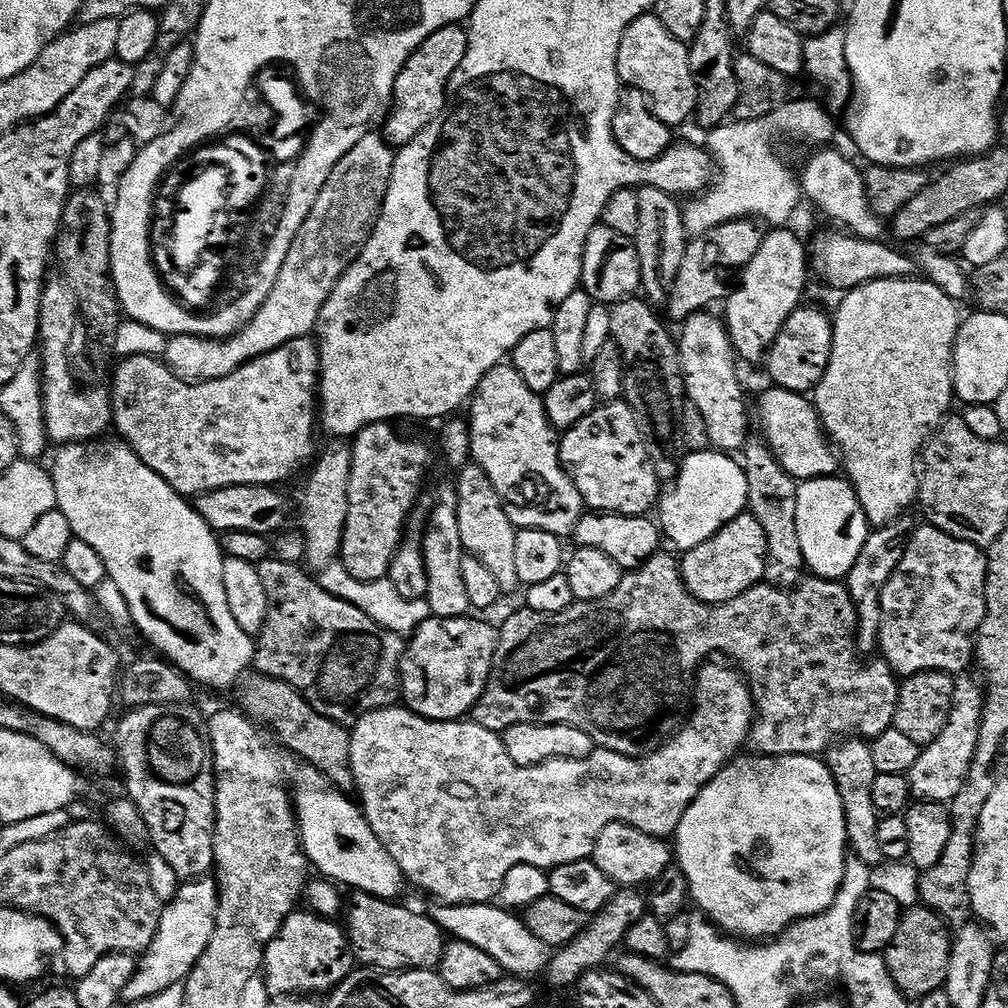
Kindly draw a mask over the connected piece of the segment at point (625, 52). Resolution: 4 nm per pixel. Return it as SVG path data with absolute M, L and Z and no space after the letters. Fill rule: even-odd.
M655 14L639 16L622 34L622 46L618 46L618 74L627 87L642 90L653 114L670 126L684 124L693 119L696 111L697 87L694 74L690 74L688 45L683 44Z

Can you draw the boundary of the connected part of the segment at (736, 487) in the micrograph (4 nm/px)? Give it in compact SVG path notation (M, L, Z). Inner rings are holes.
M719 450L689 453L681 463L680 473L673 483L673 490L668 489L661 495L658 502L658 524L661 533L679 549L685 552L708 541L730 523L734 517L743 515L747 509L749 486L743 465L731 455Z

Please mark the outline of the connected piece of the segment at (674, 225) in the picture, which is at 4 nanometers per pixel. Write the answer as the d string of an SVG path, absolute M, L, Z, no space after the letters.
M641 187L638 191L638 222L638 234L634 239L642 266L642 292L653 305L664 306L690 243L688 231L684 228L681 201L657 188Z

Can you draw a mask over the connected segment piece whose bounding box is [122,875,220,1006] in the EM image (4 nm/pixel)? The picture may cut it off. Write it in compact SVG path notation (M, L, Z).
M211 875L181 883L176 897L161 907L154 940L137 959L134 974L126 982L122 996L129 1005L154 998L154 994L162 994L162 990L175 984L183 985L188 979L198 958L202 958L202 950L210 944L210 934L214 934L219 897L219 887Z

